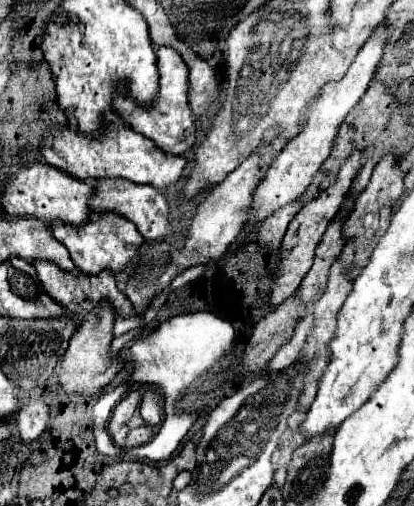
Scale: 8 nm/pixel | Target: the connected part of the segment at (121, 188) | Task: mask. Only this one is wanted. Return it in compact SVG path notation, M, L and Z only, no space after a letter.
M101 179L95 181L95 189L93 189L93 199L89 201L93 211L115 211L121 217L129 219L135 223L137 231L149 241L149 237L165 237L171 227L169 227L169 207L167 201L163 197L163 193L155 187L137 187L135 183L127 183L125 179Z

